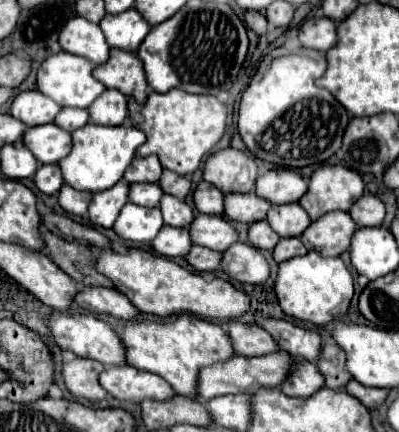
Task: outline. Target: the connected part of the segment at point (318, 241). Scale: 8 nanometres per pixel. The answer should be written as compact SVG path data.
M328 212L314 220L300 236L310 250L318 250L322 256L340 256L350 248L356 224L348 212Z

